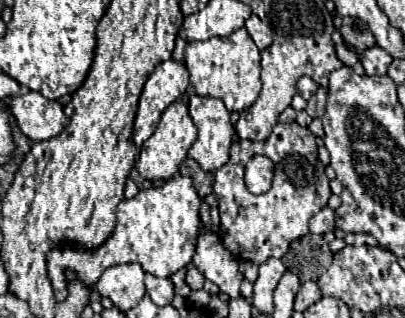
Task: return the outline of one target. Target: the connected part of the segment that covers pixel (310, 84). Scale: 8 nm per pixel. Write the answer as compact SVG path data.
M300 77L298 79L298 93L304 97L304 99L310 99L314 93L316 93L316 89L318 89L318 85L310 79L310 77Z

